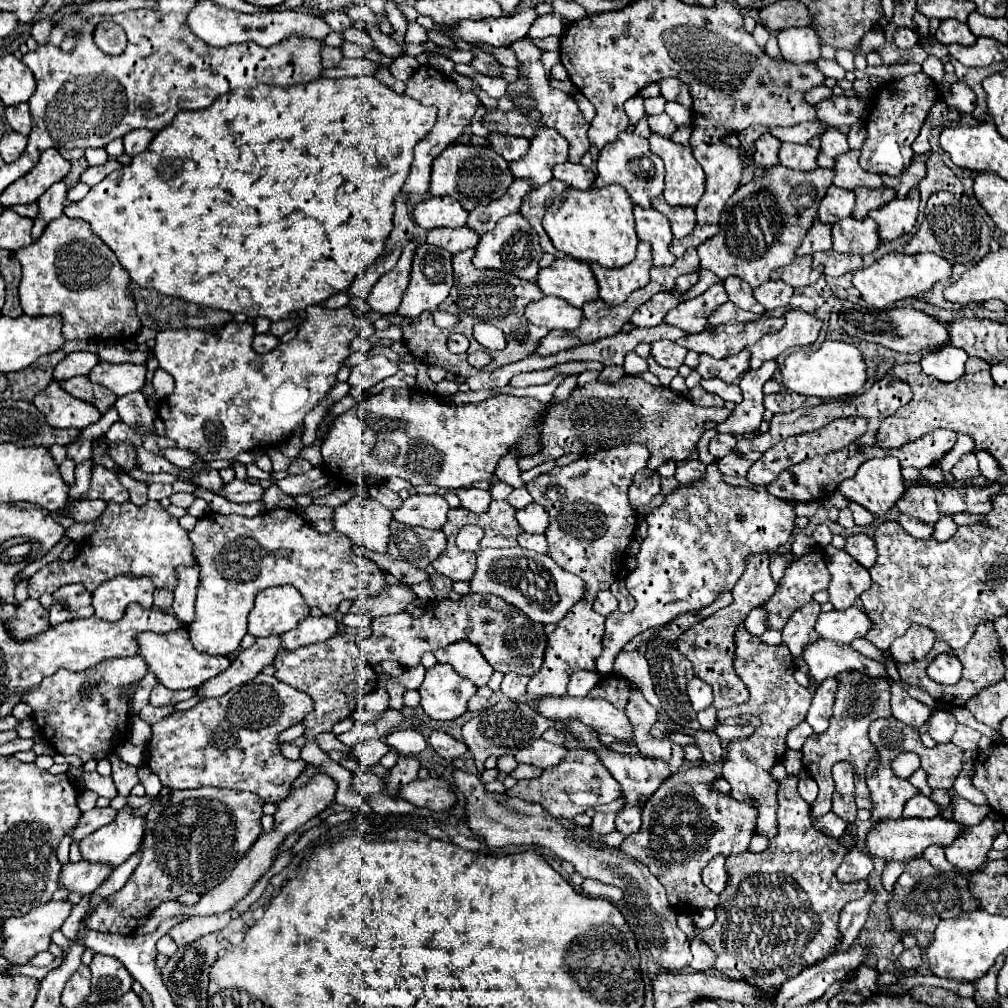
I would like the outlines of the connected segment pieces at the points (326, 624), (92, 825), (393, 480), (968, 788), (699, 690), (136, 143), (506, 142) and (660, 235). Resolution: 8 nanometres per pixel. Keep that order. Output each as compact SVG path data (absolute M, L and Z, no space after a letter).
M308 616L306 622L302 622L298 626L298 630L290 630L290 632L280 634L282 650L296 650L302 646L318 644L318 642L332 638L334 634L336 634L336 620L334 618L330 618L330 616L320 616L320 618Z
M94 808L94 810L88 810L80 816L80 822L72 828L70 836L72 840L80 842L84 836L96 832L100 826L106 826L108 822L112 822L112 818L116 816L116 810L114 808Z
M390 477L385 481L387 487L393 492L399 493L402 489L408 489L410 494L416 494L416 491L410 482L398 477Z
M964 764L964 770L962 770L960 778L956 778L956 782L954 782L954 790L956 790L956 794L972 800L974 804L988 806L988 800L982 796L982 792L972 786L972 764Z
M696 676L688 682L688 696L690 696L690 702L696 712L700 712L712 704L712 688Z
M134 130L132 134L126 134L122 138L124 140L124 152L128 156L136 156L150 144L152 138L154 138L154 132L150 132L150 130Z
M490 134L488 136L492 150L496 150L504 160L514 162L526 156L530 142L524 138L516 138L516 136L508 136L508 134Z
M638 206L634 208L634 218L638 238L652 244L654 266L672 266L672 262L676 262L676 256L668 250L672 242L668 218L654 208L638 208Z

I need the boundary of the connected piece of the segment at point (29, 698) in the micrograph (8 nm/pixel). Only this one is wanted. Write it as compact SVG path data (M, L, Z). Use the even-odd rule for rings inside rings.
M140 656L112 658L112 662L104 662L104 666L80 674L58 670L54 676L44 678L38 688L26 690L20 700L32 708L32 720L38 732L58 754L76 754L88 762L96 750L110 750L116 740L124 740L130 718L126 702L120 700L120 692L134 690L146 674L148 664Z

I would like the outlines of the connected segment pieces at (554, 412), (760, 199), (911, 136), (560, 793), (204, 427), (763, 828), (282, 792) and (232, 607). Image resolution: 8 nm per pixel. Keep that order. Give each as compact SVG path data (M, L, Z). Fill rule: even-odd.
M622 376L614 384L588 382L576 388L566 400L552 400L542 425L542 450L532 458L520 458L518 468L530 470L546 460L556 460L562 454L590 454L596 450L616 448L630 442L642 444L650 450L648 468L656 470L666 460L686 460L696 448L704 422L724 422L730 412L722 408L694 406L686 396L674 394L666 386L650 386L638 376Z
M784 166L766 168L764 174L742 184L726 202L720 216L720 234L698 246L700 266L712 270L718 278L738 276L752 288L770 280L770 274L796 260L796 248L802 244L818 214L818 204L832 186L834 172L816 168L812 172L786 170ZM732 236L738 236L736 256L732 254Z
M914 74L914 76L906 76L904 80L886 82L884 86L880 86L876 100L874 100L874 108L868 116L868 124L866 124L868 138L862 148L860 166L866 172L900 176L914 158L912 142L920 134L920 128L930 108L938 102L938 98L940 98L938 88L928 76L924 76L924 82L920 80L918 74Z
M586 748L568 750L564 756L564 762L546 768L538 778L534 780L520 780L514 788L506 790L506 796L516 796L532 804L540 804L548 814L554 818L566 818L572 820L578 814L584 814L588 808L608 804L622 796L620 784L612 778L612 774L604 768L600 758Z
M322 306L306 308L306 320L298 328L296 338L278 344L276 350L270 350L268 354L254 352L254 326L250 322L230 322L218 334L192 328L158 332L154 356L158 358L160 368L170 372L176 380L174 392L158 402L158 418L166 428L166 436L176 442L176 448L190 450L204 462L234 460L242 452L282 444L296 426L302 424L304 416L330 392L336 382L336 372L350 356L350 342L360 332L362 336L370 336L376 330L370 320L354 316L350 306L338 310Z
M738 622L736 626L736 672L746 682L748 690L752 692L752 700L756 698L756 706L760 706L760 720L762 726L756 728L756 732L748 740L730 742L728 746L728 758L724 758L724 770L722 776L730 782L732 792L730 796L738 802L756 802L758 804L758 818L756 818L756 830L754 834L774 838L778 834L778 822L776 822L776 790L778 782L770 776L770 766L774 766L786 752L784 738L786 734L800 722L804 722L812 694L808 688L798 686L794 680L794 658L786 644L770 646L762 642L760 638L752 636L744 622Z
M258 674L254 680L230 690L220 698L212 698L212 702L198 702L194 708L184 712L174 712L168 718L156 722L152 726L152 740L148 744L148 766L162 780L162 786L170 790L180 788L232 788L232 790L248 790L256 792L264 802L278 804L290 792L292 782L302 774L306 764L302 760L288 760L282 756L276 738L286 728L304 720L310 714L314 702L308 694L276 680L274 676Z
M270 510L256 516L256 532L252 532L252 518L230 516L230 532L190 532L194 556L200 566L200 582L196 596L196 616L188 626L190 640L198 652L210 656L228 656L240 648L248 632L248 612L254 608L254 596L270 586L292 584L300 590L310 608L320 608L322 614L334 614L342 600L356 600L360 596L376 596L384 586L382 570L364 558L352 554L352 544L340 532L320 534L294 510Z

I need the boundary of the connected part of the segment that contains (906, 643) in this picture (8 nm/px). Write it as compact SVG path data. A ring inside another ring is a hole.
M912 626L908 634L892 642L890 654L896 662L916 662L922 660L932 646L932 632L924 630L924 626Z

